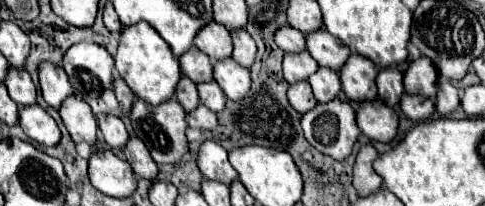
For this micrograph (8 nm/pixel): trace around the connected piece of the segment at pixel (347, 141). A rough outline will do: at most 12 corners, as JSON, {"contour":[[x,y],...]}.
{"contour":[[347,101],[319,103],[301,117],[305,139],[345,161],[359,139]]}

